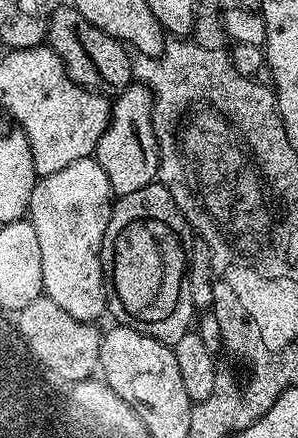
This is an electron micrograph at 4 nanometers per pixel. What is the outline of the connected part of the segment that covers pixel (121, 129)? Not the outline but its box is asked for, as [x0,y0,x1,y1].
[93,82,159,197]

